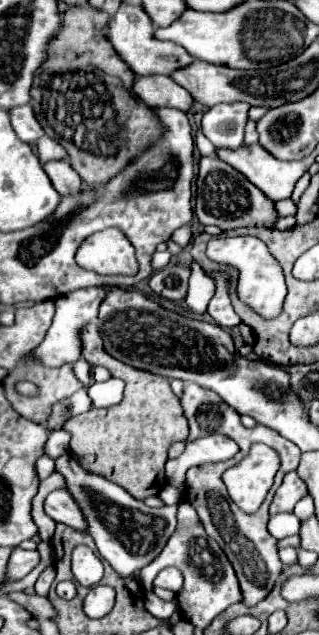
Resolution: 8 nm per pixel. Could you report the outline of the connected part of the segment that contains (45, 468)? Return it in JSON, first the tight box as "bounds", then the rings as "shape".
{"bounds":[36,456,54,480],"shape":[[[40,456],[40,458],[36,460],[36,472],[38,472],[40,480],[48,478],[48,476],[54,472],[54,458],[50,458],[50,456]]]}

